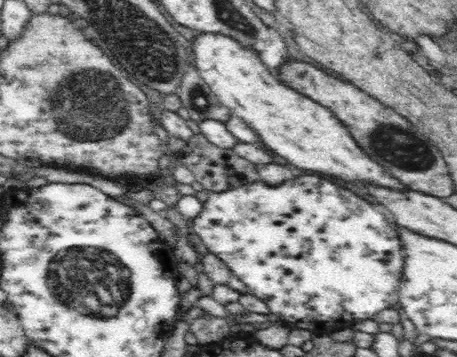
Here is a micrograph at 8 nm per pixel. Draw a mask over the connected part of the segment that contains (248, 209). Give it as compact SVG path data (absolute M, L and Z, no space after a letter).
M308 175L278 187L258 181L248 187L210 193L210 199L204 203L190 229L200 235L212 255L234 271L248 287L248 295L260 297L272 315L284 317L288 323L348 323L352 319L374 319L374 315L388 311L388 307L400 301L404 253L400 251L394 227L390 227L370 203L330 181Z

